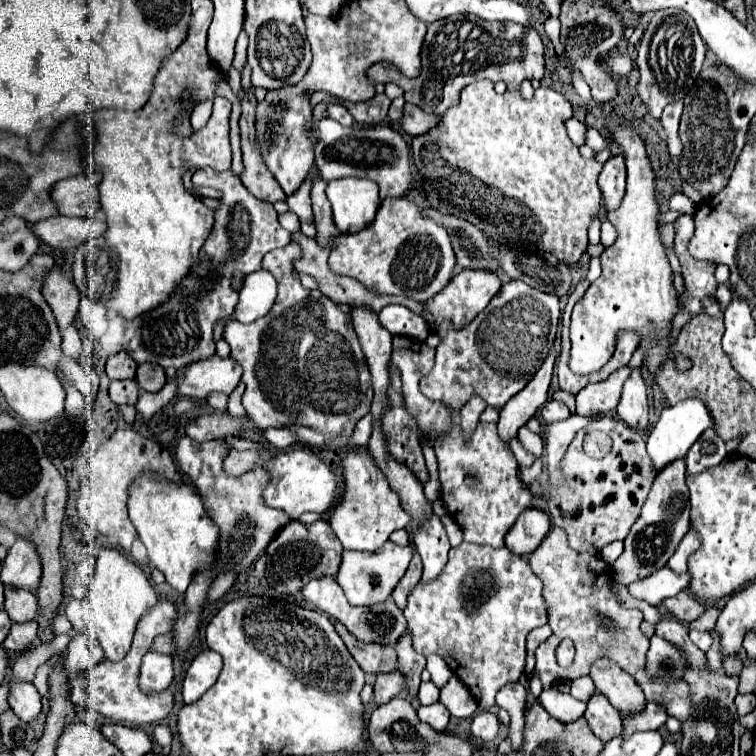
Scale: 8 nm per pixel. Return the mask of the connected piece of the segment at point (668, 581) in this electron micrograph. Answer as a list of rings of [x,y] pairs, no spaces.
[[[662,567],[662,571],[656,571],[650,575],[650,579],[642,579],[636,581],[628,587],[630,595],[634,595],[636,599],[642,599],[654,607],[658,607],[664,599],[678,595],[678,591],[686,589],[690,583],[688,573],[684,575],[676,575],[674,571],[670,571],[668,567]]]

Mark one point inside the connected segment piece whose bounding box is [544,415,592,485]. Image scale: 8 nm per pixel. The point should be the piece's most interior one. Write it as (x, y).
(557, 436)

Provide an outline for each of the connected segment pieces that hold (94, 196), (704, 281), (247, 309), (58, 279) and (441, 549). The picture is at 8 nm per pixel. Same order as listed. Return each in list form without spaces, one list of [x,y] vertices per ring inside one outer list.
[[[90,171],[87,175],[82,173],[58,181],[52,191],[52,199],[56,201],[60,215],[92,217],[100,209],[100,193],[98,193],[100,179],[102,179],[100,172]]]
[[[682,215],[674,221],[676,229],[676,257],[682,265],[682,277],[686,283],[686,293],[680,297],[680,307],[690,313],[704,313],[716,319],[722,319],[722,311],[716,303],[716,281],[714,269],[716,265],[694,259],[688,253],[688,239],[694,233],[692,215]]]
[[[260,269],[246,277],[244,287],[240,291],[240,301],[234,311],[234,319],[240,323],[252,323],[264,317],[276,299],[276,281],[274,277]]]
[[[58,269],[50,271],[44,281],[42,293],[56,317],[58,327],[66,329],[68,325],[72,325],[76,319],[76,313],[78,313],[80,293],[74,287],[74,283],[70,281],[70,277],[62,275]]]
[[[430,515],[430,519],[420,523],[412,531],[412,535],[414,535],[414,547],[424,563],[422,581],[430,581],[444,569],[448,559],[450,543],[446,537],[446,529],[438,519],[438,515]]]

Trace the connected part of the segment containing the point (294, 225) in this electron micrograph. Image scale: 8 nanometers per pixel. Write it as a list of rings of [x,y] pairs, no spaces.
[[[284,213],[284,215],[280,215],[280,225],[282,225],[286,231],[290,231],[290,233],[298,233],[298,231],[300,231],[300,223],[298,223],[298,219],[296,219],[294,213]]]

